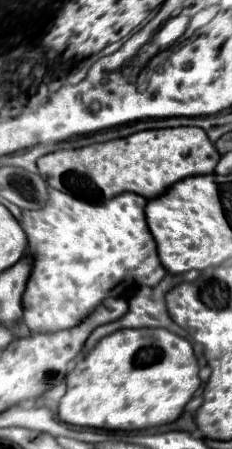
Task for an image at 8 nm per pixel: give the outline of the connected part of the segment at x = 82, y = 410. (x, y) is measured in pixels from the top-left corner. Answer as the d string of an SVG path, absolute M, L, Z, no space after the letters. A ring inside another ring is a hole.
M138 328L138 330L118 330L102 338L92 352L86 354L82 362L66 376L68 390L60 400L58 416L62 422L82 428L96 428L110 431L138 431L140 428L162 426L178 420L184 406L192 400L200 388L198 378L198 358L194 356L192 344L166 330L166 328Z

